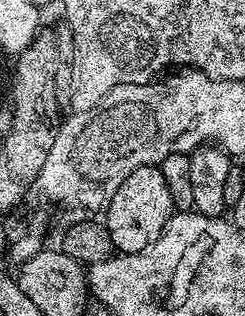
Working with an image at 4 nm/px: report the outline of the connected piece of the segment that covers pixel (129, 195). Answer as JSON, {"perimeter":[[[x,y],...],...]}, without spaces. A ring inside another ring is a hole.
{"perimeter":[[[154,166],[130,172],[130,176],[122,180],[122,188],[114,192],[106,207],[106,225],[110,232],[110,240],[119,253],[142,252],[142,248],[158,240],[158,236],[164,231],[174,213],[170,188],[166,188],[165,184],[162,172]]]}

